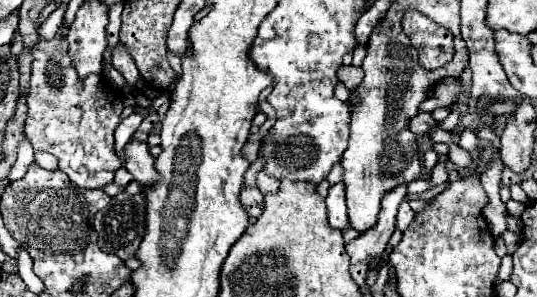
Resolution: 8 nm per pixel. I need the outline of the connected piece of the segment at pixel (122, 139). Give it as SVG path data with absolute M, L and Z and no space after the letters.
M132 113L130 117L126 117L126 119L122 119L120 121L120 125L116 127L116 133L114 133L114 151L120 155L122 151L124 151L124 145L130 141L130 137L132 137L132 133L138 129L138 125L142 123L142 115L138 115L138 113Z

